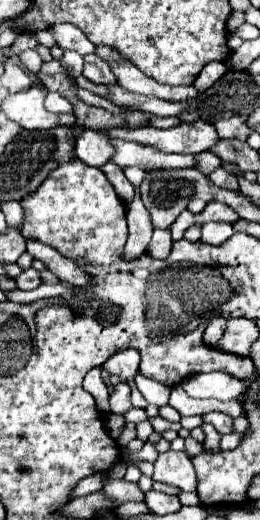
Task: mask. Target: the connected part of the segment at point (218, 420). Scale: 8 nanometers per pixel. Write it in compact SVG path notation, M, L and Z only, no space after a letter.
M210 412L204 416L204 422L210 422L220 434L230 434L232 432L232 418L220 412Z

